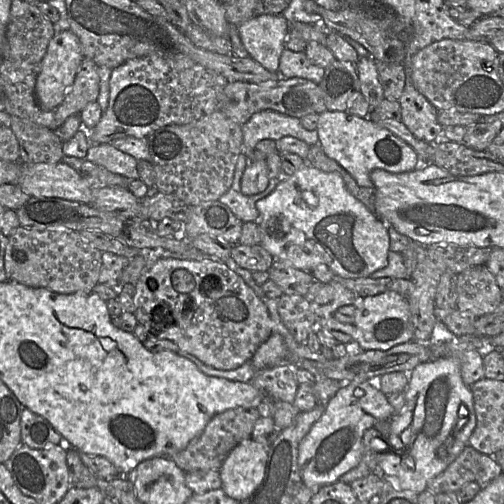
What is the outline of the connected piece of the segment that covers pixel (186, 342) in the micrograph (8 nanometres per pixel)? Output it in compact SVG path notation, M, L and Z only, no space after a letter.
M174 257L160 258L148 271L146 271L135 284L135 306L134 315L139 324L143 325L148 338L151 339L169 339L175 342L178 347L197 357L206 365L212 366L219 370L232 370L242 366L250 361L258 347L264 343L272 331L272 320L269 315L267 306L256 295L254 290L239 276L235 271L230 269L224 261L219 259L190 260Z

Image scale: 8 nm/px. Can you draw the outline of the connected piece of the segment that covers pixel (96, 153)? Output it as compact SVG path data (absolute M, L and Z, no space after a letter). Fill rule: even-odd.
M111 143L92 144L85 159L105 167L112 173L129 179L139 179L137 160L133 156L118 150Z

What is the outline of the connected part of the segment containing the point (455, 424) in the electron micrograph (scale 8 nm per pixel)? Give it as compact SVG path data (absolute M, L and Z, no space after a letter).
M435 357L417 365L409 374L405 401L402 411L390 418L387 450L378 454L377 463L400 489L419 494L468 445L476 413L472 391L462 380L457 357Z

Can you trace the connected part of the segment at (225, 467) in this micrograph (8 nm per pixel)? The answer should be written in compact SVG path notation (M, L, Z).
M252 437L242 440L227 455L220 468L221 488L241 502L261 484L267 466L267 449Z

